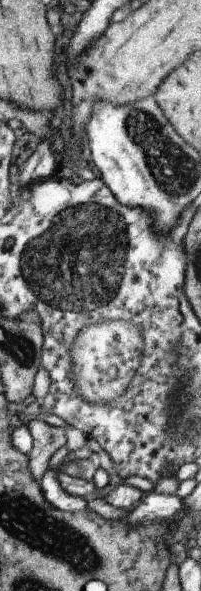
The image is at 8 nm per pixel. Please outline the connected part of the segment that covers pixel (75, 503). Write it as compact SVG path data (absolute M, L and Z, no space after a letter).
M47 468L44 474L42 474L42 478L37 482L37 485L42 491L42 496L44 496L44 500L49 502L50 506L61 511L82 512L84 508L88 507L88 502L80 497L64 492L60 488L58 480L56 480L57 471L56 469Z

